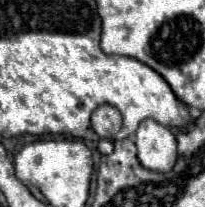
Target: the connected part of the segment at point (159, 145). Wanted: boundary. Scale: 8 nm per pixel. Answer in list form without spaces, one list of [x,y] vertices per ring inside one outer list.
[[[147,118],[139,124],[135,132],[135,146],[137,146],[137,158],[141,166],[153,172],[171,172],[171,168],[177,162],[177,138],[175,134]]]

